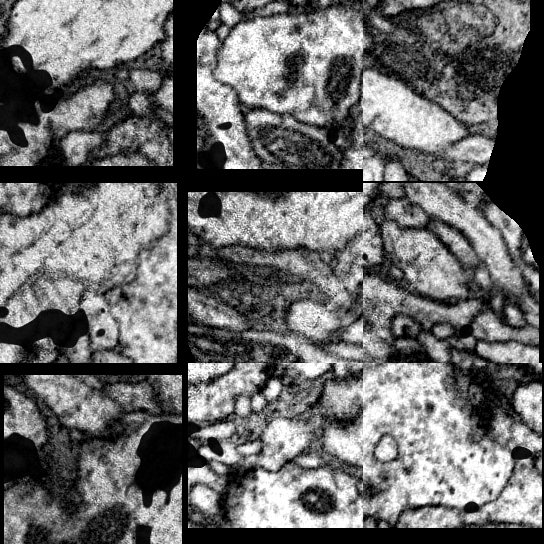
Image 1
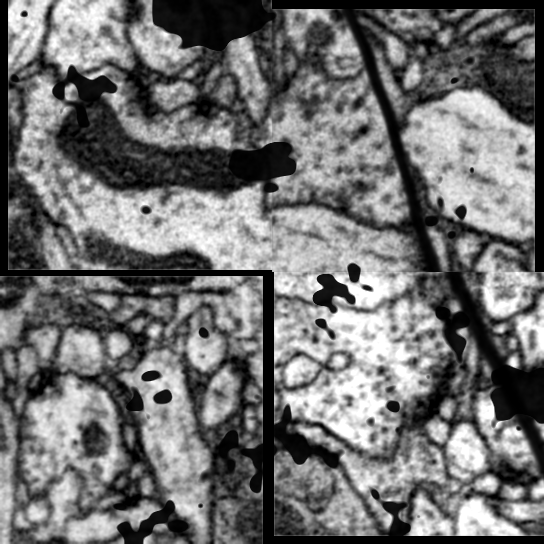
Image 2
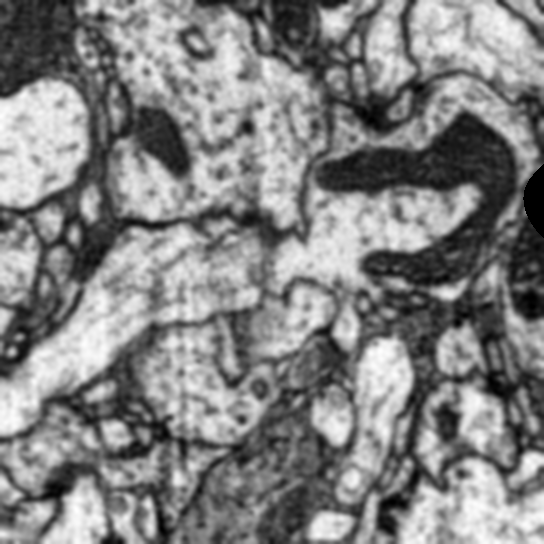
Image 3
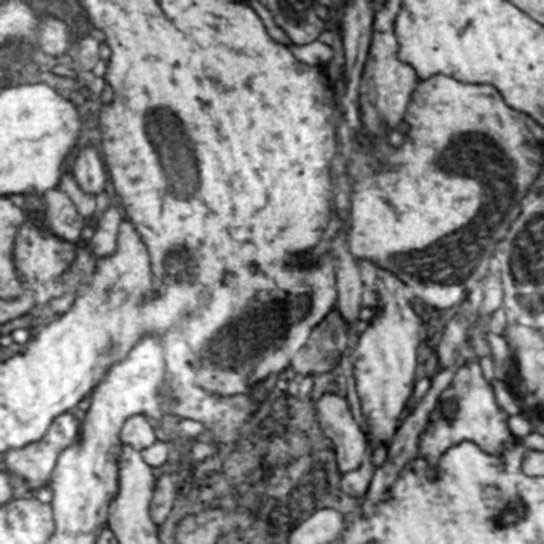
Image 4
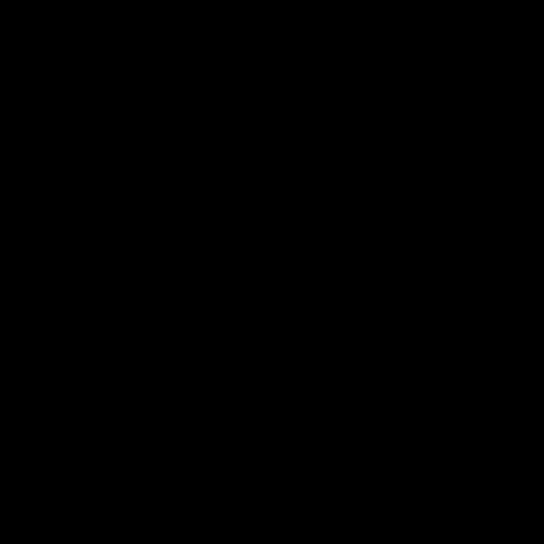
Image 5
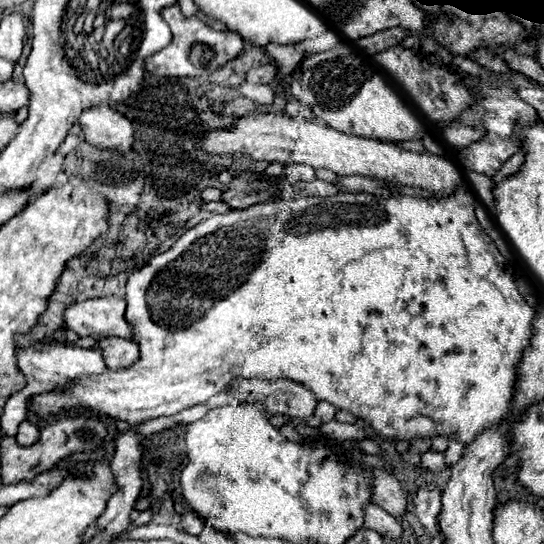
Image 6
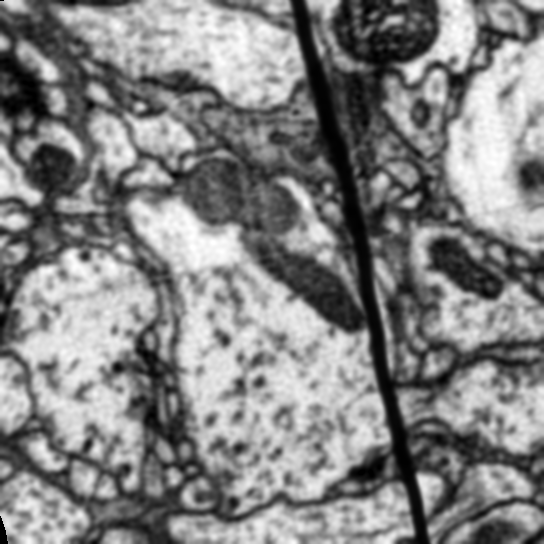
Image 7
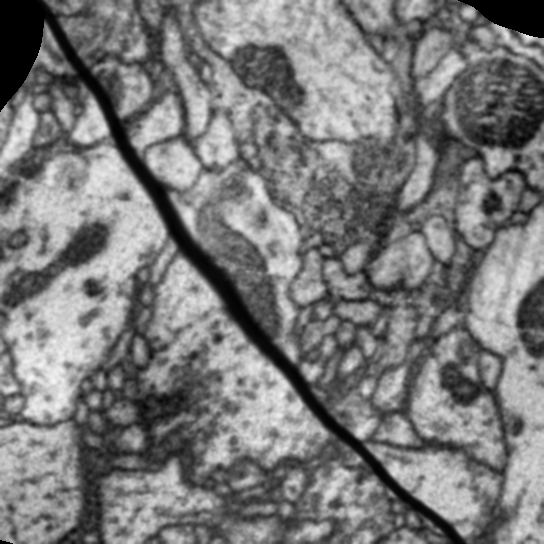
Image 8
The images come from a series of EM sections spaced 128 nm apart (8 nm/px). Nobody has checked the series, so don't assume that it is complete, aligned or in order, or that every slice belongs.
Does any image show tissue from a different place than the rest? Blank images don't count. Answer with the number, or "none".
none

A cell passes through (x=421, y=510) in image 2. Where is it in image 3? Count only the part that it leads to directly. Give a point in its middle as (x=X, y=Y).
(x=148, y=519)

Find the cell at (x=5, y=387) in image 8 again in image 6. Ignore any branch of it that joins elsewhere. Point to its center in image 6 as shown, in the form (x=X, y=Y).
(x=375, y=519)

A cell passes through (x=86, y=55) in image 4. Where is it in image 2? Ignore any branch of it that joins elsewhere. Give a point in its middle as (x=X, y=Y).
(x=445, y=38)

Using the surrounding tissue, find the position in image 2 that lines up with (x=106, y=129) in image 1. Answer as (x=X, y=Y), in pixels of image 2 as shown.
(x=392, y=220)

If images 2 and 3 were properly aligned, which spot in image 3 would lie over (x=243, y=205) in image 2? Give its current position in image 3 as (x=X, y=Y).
(x=316, y=211)

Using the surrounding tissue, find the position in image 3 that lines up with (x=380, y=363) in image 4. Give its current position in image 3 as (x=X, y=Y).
(x=380, y=363)

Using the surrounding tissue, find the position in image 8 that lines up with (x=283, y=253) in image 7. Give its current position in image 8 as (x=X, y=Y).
(x=255, y=272)

